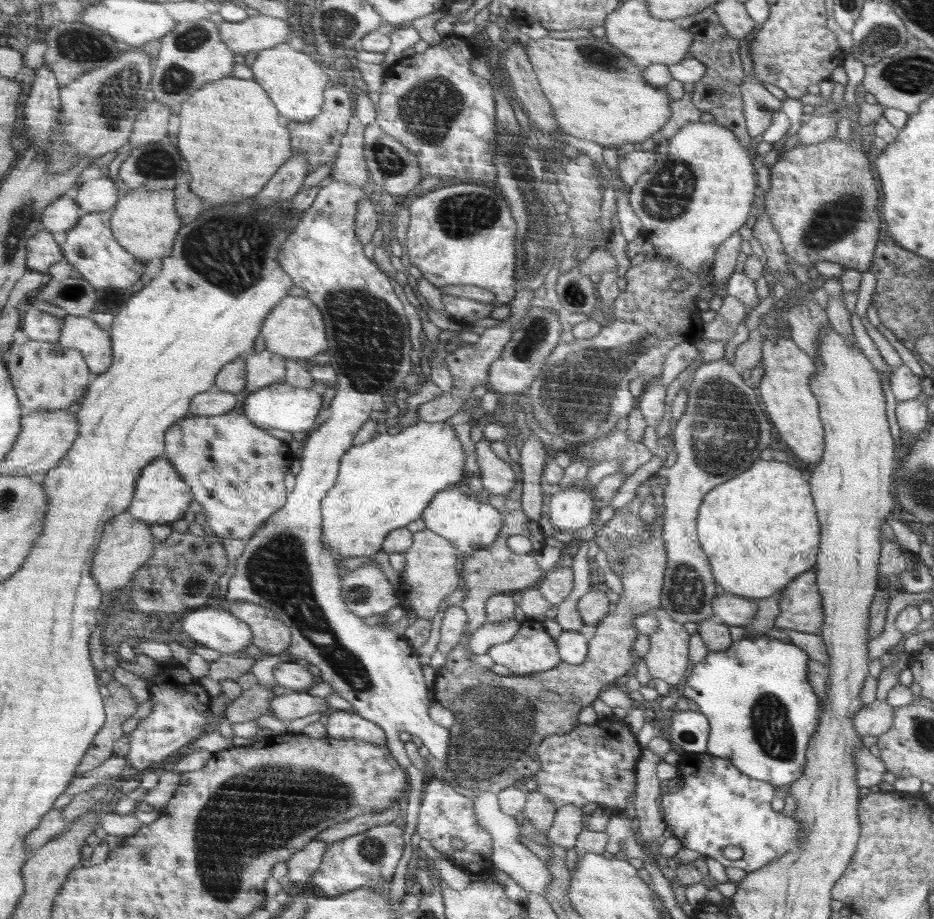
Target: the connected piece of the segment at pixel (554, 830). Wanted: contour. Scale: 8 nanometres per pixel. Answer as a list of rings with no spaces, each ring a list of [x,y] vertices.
[[[564,805],[555,813],[552,827],[546,832],[550,843],[560,845],[565,849],[573,849],[577,836],[584,831],[587,820],[584,820],[583,808]]]

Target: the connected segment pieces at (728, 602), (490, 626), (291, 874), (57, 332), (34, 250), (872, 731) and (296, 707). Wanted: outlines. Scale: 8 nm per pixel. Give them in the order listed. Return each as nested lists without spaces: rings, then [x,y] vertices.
[[[728,592],[712,598],[712,606],[715,607],[716,616],[728,626],[747,626],[758,612],[757,599],[748,599]]]
[[[515,618],[497,623],[486,622],[478,630],[472,631],[464,647],[468,647],[468,652],[472,654],[486,654],[492,646],[512,640],[520,625]]]
[[[320,839],[311,840],[302,850],[298,850],[287,860],[286,879],[292,882],[311,880],[312,875],[320,866],[320,860],[328,846]]]
[[[32,307],[25,317],[22,330],[30,340],[57,342],[63,336],[66,320]]]
[[[42,228],[29,244],[28,270],[40,270],[49,273],[50,268],[64,260],[64,249],[58,244],[54,233]]]
[[[876,699],[874,702],[864,705],[852,718],[856,731],[862,736],[877,736],[888,732],[892,728],[895,709],[887,703]]]
[[[294,691],[292,694],[274,696],[269,704],[269,714],[285,722],[295,718],[302,718],[315,712],[327,714],[332,710],[334,708],[329,707],[324,698],[311,695],[306,691]]]

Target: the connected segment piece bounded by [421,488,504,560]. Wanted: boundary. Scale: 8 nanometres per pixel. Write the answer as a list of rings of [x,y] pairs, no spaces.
[[[458,488],[452,490],[442,490],[432,498],[431,504],[427,510],[424,510],[421,519],[425,522],[426,529],[435,531],[436,534],[447,538],[460,550],[461,558],[466,559],[473,553],[488,548],[495,542],[500,526],[503,526],[503,516],[500,516],[500,511],[488,503],[483,503],[476,500],[476,497],[468,497],[460,493]]]

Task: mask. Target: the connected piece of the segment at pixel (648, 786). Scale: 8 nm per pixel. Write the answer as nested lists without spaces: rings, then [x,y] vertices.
[[[644,748],[636,766],[635,807],[640,821],[638,835],[641,844],[656,847],[666,830],[662,814],[659,812],[658,797],[663,794],[664,784],[657,778],[658,765],[663,758],[654,754],[650,748]]]

